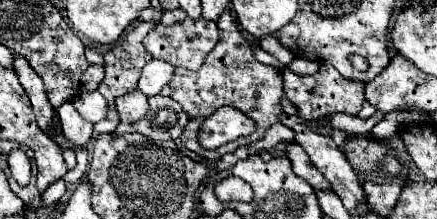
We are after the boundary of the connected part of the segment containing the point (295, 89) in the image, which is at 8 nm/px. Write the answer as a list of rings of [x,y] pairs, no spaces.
[[[322,66],[316,74],[312,76],[298,76],[290,72],[288,68],[282,70],[284,76],[284,94],[286,98],[296,106],[298,116],[302,120],[318,120],[336,112],[348,114],[348,116],[358,116],[362,104],[364,104],[364,82],[358,80],[346,80],[342,78],[334,66]]]

